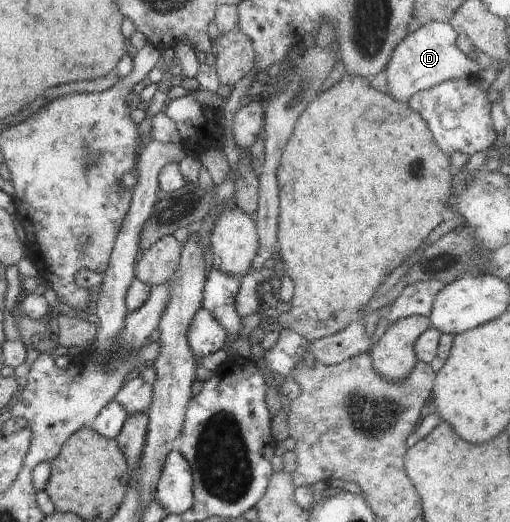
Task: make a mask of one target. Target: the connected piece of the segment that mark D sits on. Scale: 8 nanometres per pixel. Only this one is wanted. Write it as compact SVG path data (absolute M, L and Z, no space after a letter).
M429 21L407 35L393 49L384 76L393 100L406 102L414 94L434 87L436 84L461 79L475 79L479 63L464 53L457 45L458 34L445 21Z

